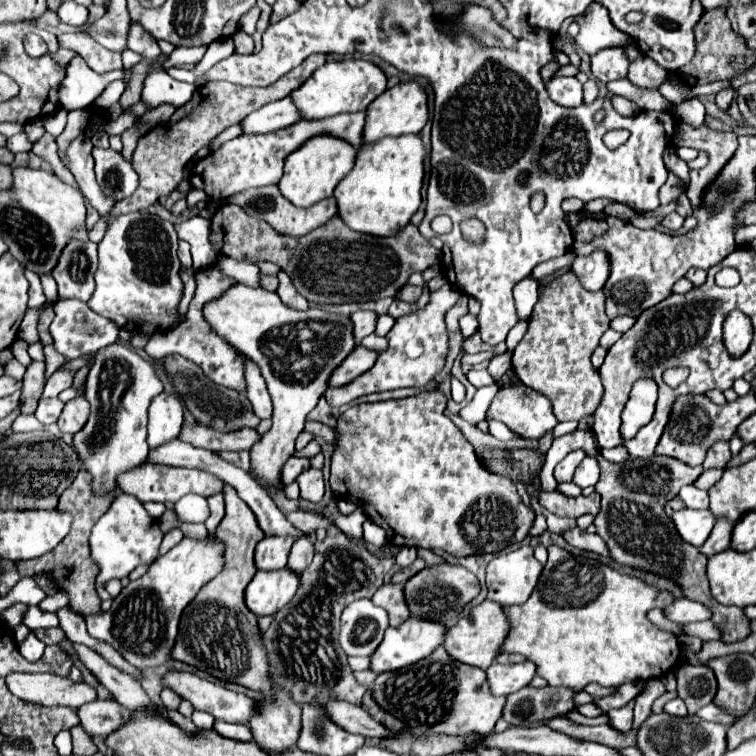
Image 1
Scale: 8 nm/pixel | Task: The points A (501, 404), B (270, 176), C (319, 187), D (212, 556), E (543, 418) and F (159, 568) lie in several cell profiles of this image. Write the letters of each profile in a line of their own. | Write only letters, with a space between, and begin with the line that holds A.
A E
B
C
D F

